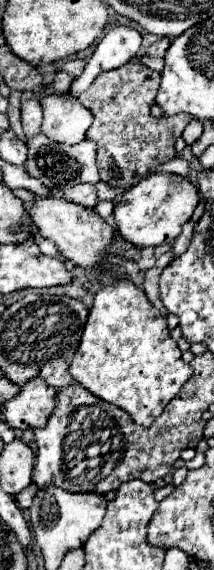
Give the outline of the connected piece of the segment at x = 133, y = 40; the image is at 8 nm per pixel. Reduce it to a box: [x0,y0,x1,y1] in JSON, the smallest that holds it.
[70,26,142,96]

